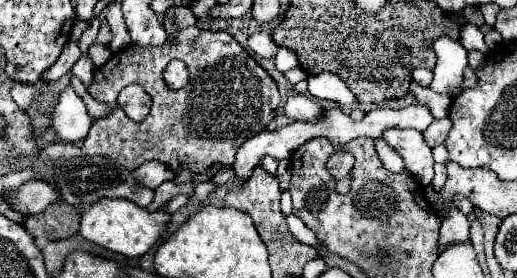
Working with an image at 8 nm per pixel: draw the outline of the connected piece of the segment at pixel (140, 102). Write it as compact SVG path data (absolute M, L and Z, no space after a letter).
M133 84L125 87L120 92L117 103L130 119L143 121L149 115L151 97L139 85Z

